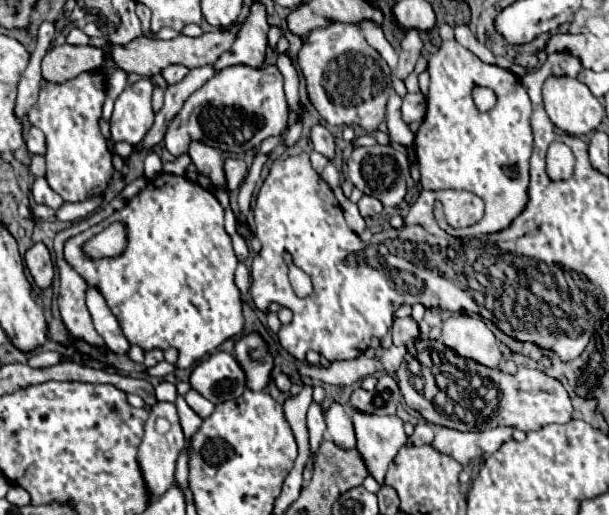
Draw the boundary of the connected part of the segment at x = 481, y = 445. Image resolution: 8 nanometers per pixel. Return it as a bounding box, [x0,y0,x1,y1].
[433,428,513,468]

